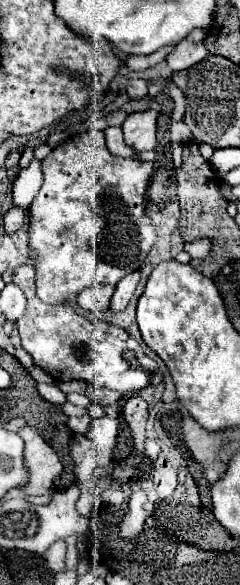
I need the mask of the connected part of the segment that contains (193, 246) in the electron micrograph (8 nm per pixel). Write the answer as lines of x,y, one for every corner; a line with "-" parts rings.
196,238
192,242
186,242
184,250
190,254
190,258
204,260
212,252
212,240
210,238

